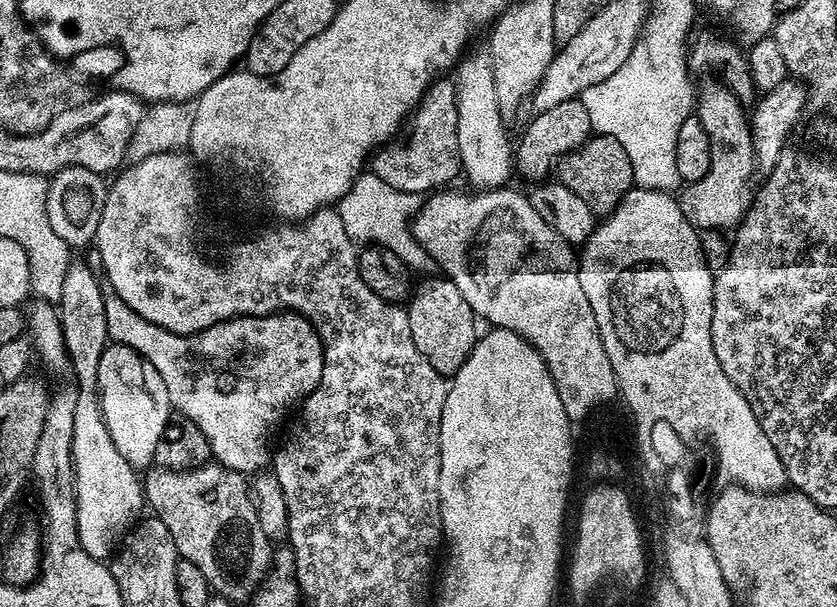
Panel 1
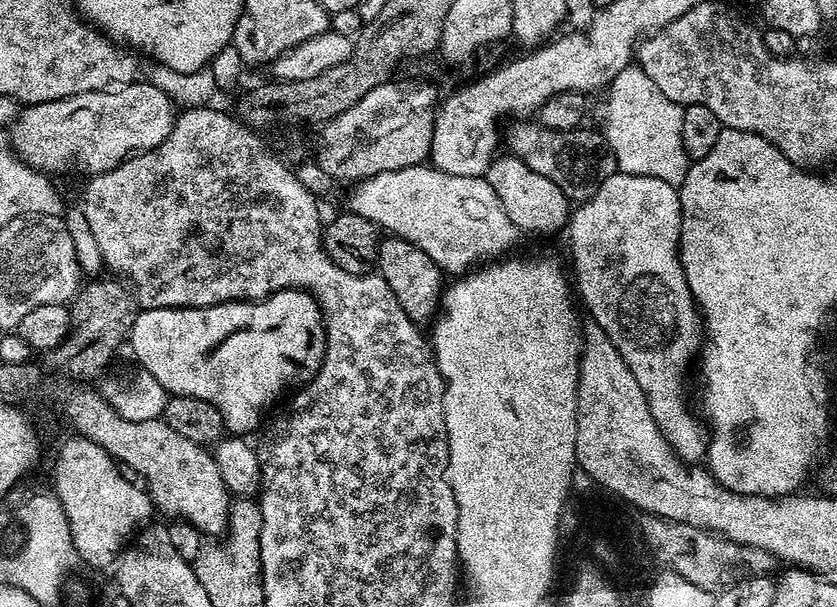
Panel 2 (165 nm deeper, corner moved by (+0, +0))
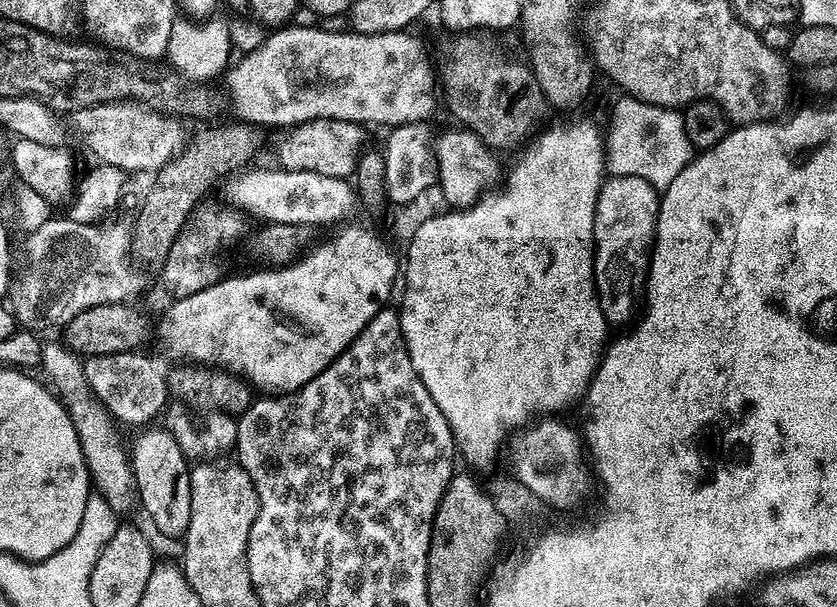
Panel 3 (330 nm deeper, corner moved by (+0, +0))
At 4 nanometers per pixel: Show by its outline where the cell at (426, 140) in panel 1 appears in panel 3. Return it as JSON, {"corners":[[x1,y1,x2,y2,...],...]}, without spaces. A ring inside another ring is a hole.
{"corners":[[318,118,305,124,298,124,283,133,279,167,286,171,313,171,333,178,351,177,353,168,362,155,364,132,365,129,361,125,345,120]]}

